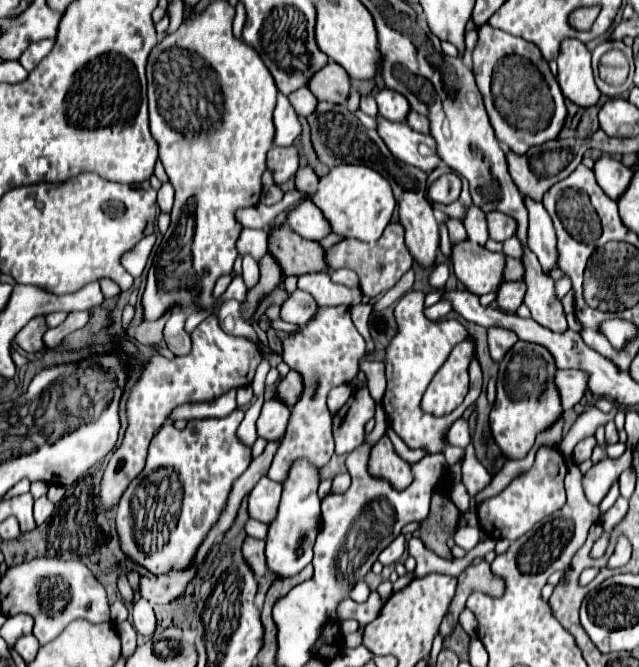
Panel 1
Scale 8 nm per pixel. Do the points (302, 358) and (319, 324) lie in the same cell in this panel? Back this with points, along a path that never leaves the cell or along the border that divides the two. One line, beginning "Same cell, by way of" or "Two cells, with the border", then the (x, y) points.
Same cell, by way of (310, 341)

